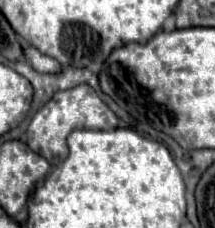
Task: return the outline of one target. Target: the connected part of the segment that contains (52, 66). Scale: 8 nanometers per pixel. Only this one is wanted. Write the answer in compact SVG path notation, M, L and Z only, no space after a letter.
M23 45L23 55L25 55L25 61L39 73L57 73L61 69L61 65L53 59L53 57L47 57L43 53L39 53L35 47L31 45Z

